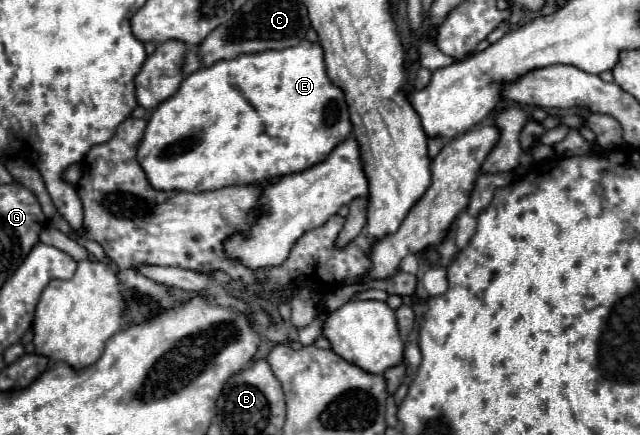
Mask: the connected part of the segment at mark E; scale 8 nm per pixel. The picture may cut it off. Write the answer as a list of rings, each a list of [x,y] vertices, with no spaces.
[[[299,42],[297,46],[289,48],[289,50],[265,50],[265,52],[257,52],[257,54],[241,54],[233,60],[219,60],[213,66],[203,66],[201,70],[189,74],[179,90],[167,98],[165,102],[161,102],[149,116],[147,120],[147,128],[143,134],[143,140],[137,146],[137,162],[141,164],[141,168],[145,170],[149,184],[155,190],[183,190],[183,192],[205,192],[205,190],[219,190],[225,186],[249,186],[249,184],[257,184],[263,186],[273,178],[281,178],[287,174],[295,174],[301,170],[307,170],[311,166],[315,166],[317,162],[323,162],[331,150],[341,144],[343,140],[347,140],[351,136],[351,122],[349,122],[349,112],[347,112],[347,104],[345,104],[345,96],[343,92],[331,84],[331,80],[327,78],[325,72],[325,64],[323,64],[323,50],[321,46],[315,42]]]

